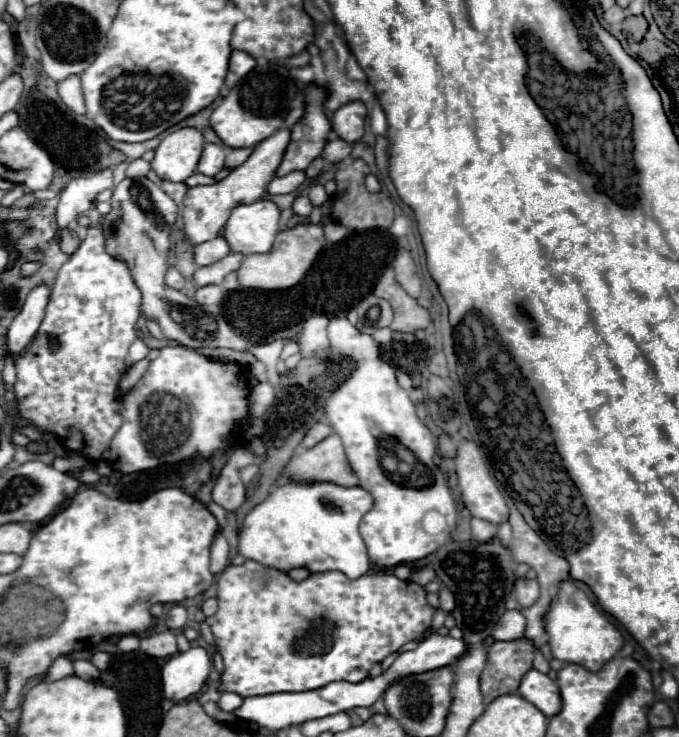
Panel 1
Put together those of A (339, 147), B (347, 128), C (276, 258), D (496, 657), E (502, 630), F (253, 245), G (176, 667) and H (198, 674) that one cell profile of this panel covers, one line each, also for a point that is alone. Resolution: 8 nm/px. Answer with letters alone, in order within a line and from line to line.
A
B
C
D
E
F
G H

